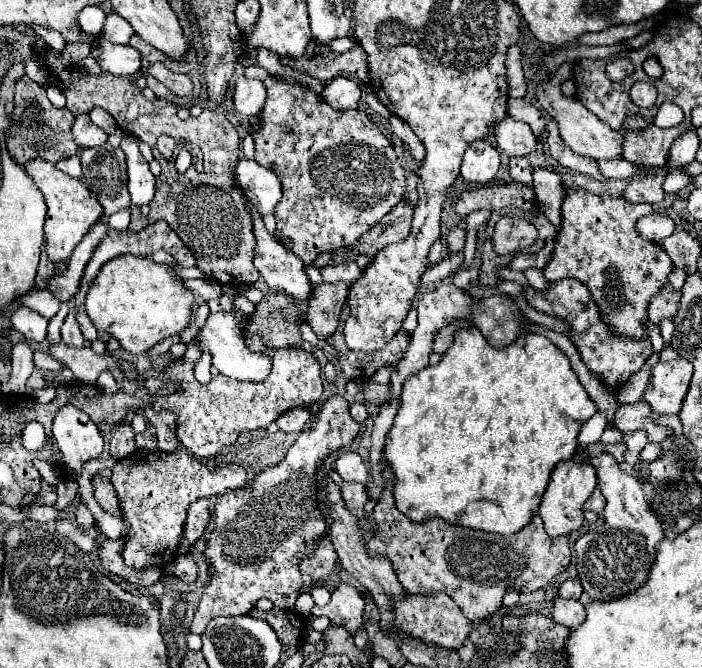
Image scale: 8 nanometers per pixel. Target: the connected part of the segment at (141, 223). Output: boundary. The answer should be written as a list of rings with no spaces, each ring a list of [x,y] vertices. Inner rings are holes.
[[[132,204],[132,206],[130,206],[130,214],[132,214],[132,220],[130,220],[130,226],[128,226],[130,232],[140,232],[140,230],[144,230],[144,228],[148,226],[148,220],[142,218],[138,206]]]

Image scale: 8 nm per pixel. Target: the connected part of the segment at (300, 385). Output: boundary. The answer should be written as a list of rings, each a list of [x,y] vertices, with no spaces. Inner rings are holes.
[[[259,335],[245,336],[245,344],[252,352],[268,352],[268,356],[272,360],[272,372],[268,374],[268,380],[264,380],[264,382],[240,382],[240,380],[232,380],[232,378],[228,378],[228,380],[226,378],[212,378],[208,384],[200,384],[194,378],[194,366],[200,360],[202,352],[194,342],[188,344],[188,350],[182,358],[164,366],[164,372],[160,372],[160,378],[144,380],[144,390],[148,392],[148,396],[152,400],[152,408],[158,414],[160,412],[172,412],[176,416],[176,436],[182,442],[182,446],[188,448],[194,456],[200,456],[200,458],[216,456],[222,446],[234,444],[242,430],[266,428],[270,422],[274,422],[286,410],[296,408],[296,406],[310,406],[310,404],[318,402],[322,396],[322,370],[320,370],[318,360],[310,352],[304,352],[298,346],[270,348],[264,344],[264,340]],[[166,382],[176,382],[180,388],[168,396],[162,396],[160,390],[164,388]]]

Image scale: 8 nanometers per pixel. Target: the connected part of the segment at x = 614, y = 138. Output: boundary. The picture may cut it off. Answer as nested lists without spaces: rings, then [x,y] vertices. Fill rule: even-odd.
[[[562,64],[556,72],[556,76],[552,76],[550,80],[542,82],[538,86],[538,102],[542,104],[542,108],[558,122],[560,126],[560,136],[562,140],[572,148],[572,152],[580,154],[580,156],[588,156],[588,158],[594,158],[594,160],[614,160],[614,158],[622,158],[622,138],[624,134],[622,132],[616,132],[612,128],[608,128],[608,124],[604,124],[602,120],[598,120],[592,112],[588,112],[582,102],[578,98],[568,98],[562,94],[560,90],[560,84],[563,83],[573,73],[573,67],[570,64]]]

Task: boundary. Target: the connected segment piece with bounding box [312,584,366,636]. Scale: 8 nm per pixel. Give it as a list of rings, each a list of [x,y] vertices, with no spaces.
[[[340,584],[334,592],[330,602],[324,608],[314,606],[314,616],[328,616],[336,626],[344,626],[352,636],[356,636],[364,628],[364,600],[358,594],[358,590],[350,584]]]

